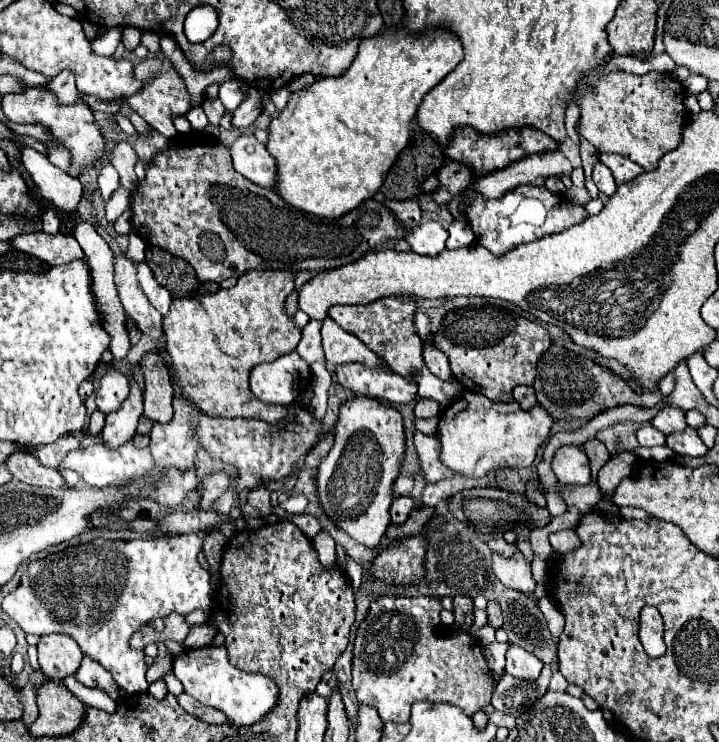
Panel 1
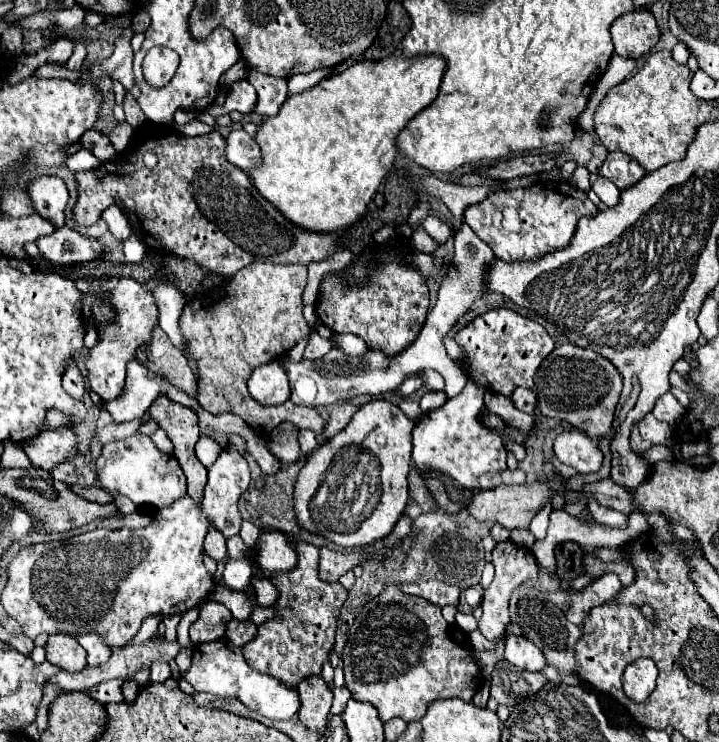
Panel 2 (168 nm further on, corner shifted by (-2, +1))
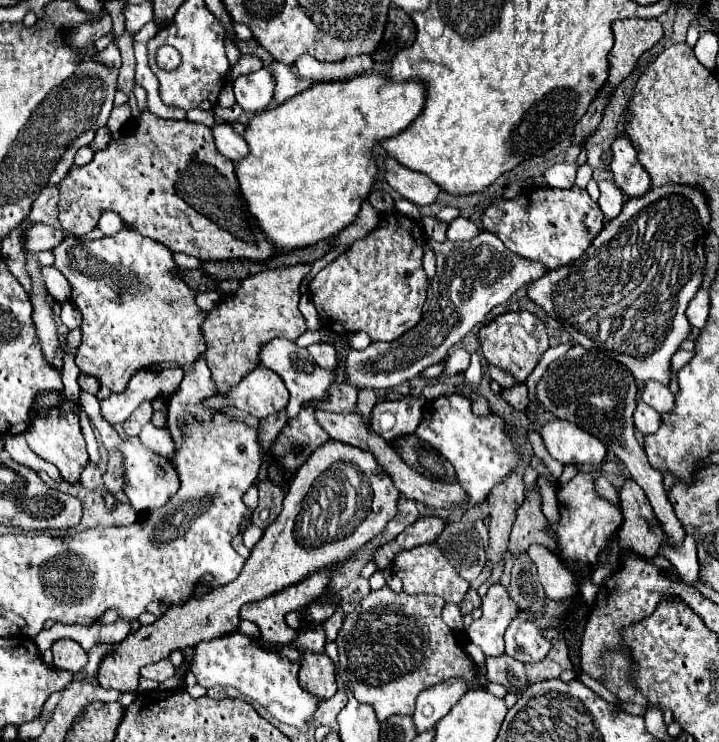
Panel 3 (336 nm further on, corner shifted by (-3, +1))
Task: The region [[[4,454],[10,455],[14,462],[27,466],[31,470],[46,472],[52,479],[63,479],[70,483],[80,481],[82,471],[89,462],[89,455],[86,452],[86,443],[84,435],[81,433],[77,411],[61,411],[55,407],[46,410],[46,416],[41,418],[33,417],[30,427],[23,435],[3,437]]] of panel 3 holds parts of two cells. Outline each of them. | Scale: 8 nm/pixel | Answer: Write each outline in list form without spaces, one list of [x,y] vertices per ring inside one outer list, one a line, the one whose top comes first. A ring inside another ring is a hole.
[[[55,407],[46,410],[46,416],[33,417],[30,427],[23,434],[30,450],[46,462],[52,463],[63,480],[80,481],[82,471],[89,462],[84,435],[81,433],[77,411],[61,411]]]
[[[24,435],[6,436],[3,437],[3,442],[4,454],[10,455],[14,462],[27,466],[36,473],[46,472],[52,479],[62,479],[59,470],[52,463],[46,462],[30,450]]]

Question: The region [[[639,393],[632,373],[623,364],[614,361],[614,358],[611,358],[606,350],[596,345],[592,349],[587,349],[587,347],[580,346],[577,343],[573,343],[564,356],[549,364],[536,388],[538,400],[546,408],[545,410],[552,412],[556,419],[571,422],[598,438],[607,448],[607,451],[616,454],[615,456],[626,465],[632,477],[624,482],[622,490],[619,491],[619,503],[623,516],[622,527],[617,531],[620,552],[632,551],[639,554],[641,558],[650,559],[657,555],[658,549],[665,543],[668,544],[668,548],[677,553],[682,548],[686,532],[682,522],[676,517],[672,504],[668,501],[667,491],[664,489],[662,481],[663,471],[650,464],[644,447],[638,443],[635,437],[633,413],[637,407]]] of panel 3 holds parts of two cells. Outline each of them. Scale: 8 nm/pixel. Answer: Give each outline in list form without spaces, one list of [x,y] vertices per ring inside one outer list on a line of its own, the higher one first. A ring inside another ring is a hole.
[[[573,343],[564,356],[549,364],[536,388],[538,400],[545,410],[552,412],[556,419],[571,422],[598,438],[607,451],[616,454],[615,456],[626,465],[631,478],[642,487],[652,505],[655,517],[667,539],[668,548],[677,553],[686,537],[684,526],[668,501],[662,481],[663,471],[650,464],[644,447],[635,437],[633,413],[637,407],[639,393],[632,373],[623,364],[614,361],[606,350],[596,345],[587,349],[577,343]]]
[[[628,478],[619,491],[619,503],[623,516],[622,527],[617,531],[620,552],[632,551],[639,557],[656,556],[667,539],[659,526],[652,505],[633,478]]]

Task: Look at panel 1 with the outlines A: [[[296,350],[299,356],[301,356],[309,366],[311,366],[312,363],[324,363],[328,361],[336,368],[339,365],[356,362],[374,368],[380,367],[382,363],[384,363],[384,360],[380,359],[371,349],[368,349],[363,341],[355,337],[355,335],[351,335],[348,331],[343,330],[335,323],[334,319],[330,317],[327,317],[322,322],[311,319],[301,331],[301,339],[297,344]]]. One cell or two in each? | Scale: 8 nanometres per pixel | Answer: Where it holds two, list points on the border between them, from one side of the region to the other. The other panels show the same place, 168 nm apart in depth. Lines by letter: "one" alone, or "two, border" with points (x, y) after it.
A: two, border (322, 322), (320, 327), (321, 346), (326, 360)

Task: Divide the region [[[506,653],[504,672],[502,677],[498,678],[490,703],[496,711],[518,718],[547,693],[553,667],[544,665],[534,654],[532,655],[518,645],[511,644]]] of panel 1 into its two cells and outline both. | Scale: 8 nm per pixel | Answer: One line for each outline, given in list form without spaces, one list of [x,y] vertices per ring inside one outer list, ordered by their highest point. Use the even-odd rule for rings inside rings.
[[[512,644],[506,653],[504,672],[516,679],[535,680],[539,678],[544,664],[534,654]]]
[[[544,665],[535,680],[516,679],[503,672],[492,693],[491,705],[496,711],[518,718],[547,693],[553,667]]]

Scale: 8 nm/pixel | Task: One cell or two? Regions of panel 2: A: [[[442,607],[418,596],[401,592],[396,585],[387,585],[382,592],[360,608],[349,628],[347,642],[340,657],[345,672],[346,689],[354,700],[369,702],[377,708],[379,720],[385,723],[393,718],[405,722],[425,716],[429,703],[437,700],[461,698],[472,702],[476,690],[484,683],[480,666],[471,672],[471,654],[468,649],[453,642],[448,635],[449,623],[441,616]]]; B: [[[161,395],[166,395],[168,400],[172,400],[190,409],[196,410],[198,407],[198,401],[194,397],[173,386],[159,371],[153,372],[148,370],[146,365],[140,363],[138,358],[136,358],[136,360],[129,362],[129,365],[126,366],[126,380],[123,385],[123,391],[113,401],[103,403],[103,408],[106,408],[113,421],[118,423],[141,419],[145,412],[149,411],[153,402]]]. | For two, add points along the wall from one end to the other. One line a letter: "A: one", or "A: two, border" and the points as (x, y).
A: one
B: one

